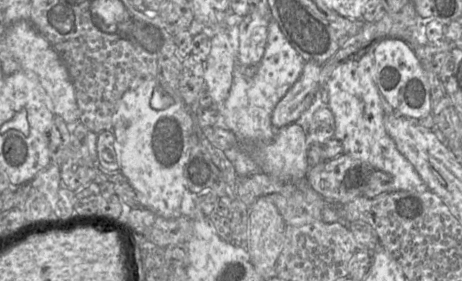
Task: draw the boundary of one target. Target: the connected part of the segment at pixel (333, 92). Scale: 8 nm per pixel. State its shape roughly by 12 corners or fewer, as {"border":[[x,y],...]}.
{"border":[[373,51],[326,86],[344,154],[429,190],[386,131],[396,112],[374,81]]}

